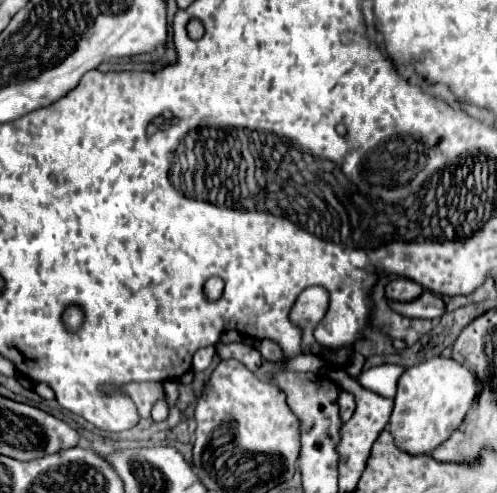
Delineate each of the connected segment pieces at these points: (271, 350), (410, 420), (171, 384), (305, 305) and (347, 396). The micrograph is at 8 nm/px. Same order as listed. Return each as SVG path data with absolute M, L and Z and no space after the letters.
M257 340L255 348L261 352L261 356L265 360L281 360L281 350L277 348L277 344L273 344L271 340Z
M435 356L403 372L397 384L395 408L389 420L389 432L399 448L409 454L429 454L455 432L479 392L479 380L461 362Z
M167 380L167 382L165 382L165 398L167 398L167 406L169 406L169 408L175 408L177 398L179 398L177 380Z
M311 286L299 294L293 306L293 324L299 326L303 332L301 340L313 338L313 330L317 322L327 312L327 302L329 302L329 294L321 286Z
M341 392L339 408L341 408L341 420L347 422L355 410L355 396L351 392Z

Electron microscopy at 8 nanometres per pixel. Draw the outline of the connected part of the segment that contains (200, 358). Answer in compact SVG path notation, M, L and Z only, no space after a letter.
M209 346L209 348L201 348L195 352L193 356L193 370L195 372L201 372L201 370L207 370L213 362L213 356L215 356L215 348Z

